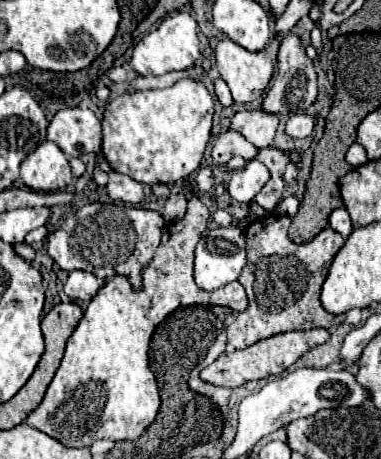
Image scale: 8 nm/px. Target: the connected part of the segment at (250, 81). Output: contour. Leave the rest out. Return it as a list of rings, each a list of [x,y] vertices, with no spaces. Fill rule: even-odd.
[[[229,38],[217,44],[215,62],[235,102],[259,100],[273,76],[273,64],[265,50],[249,52]]]

